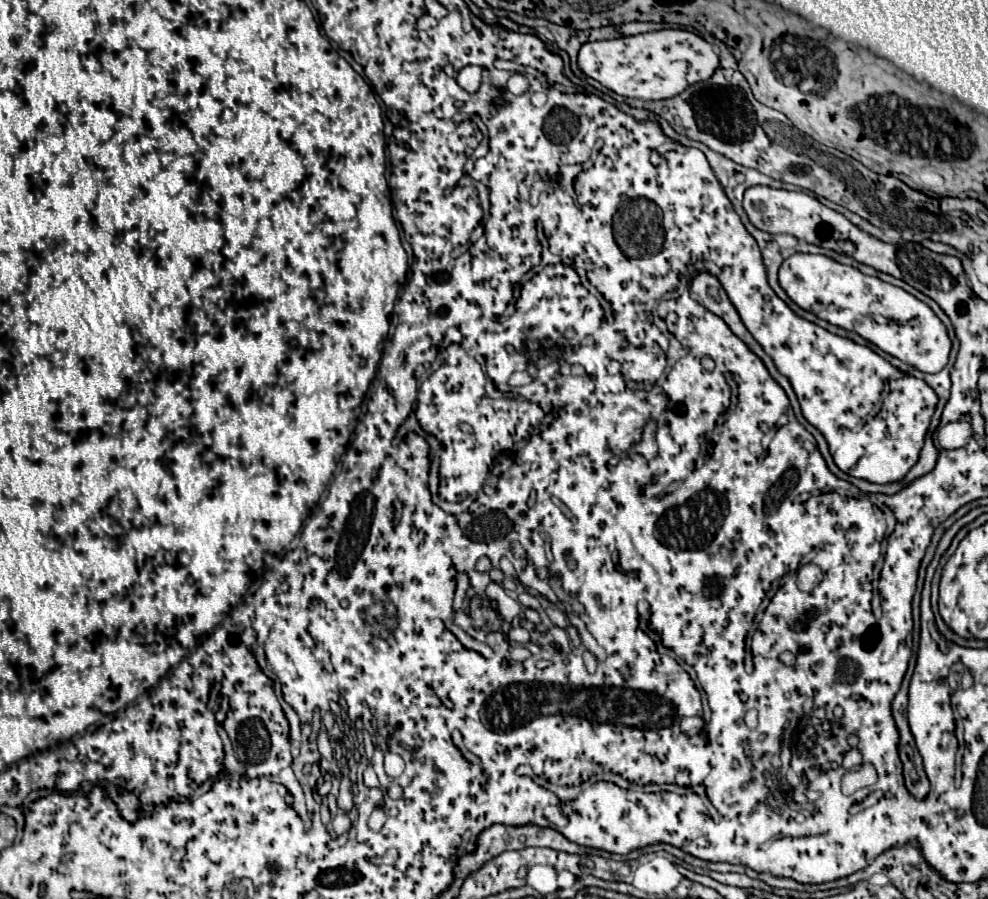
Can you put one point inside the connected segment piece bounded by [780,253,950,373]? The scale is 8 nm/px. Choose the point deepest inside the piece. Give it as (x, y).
(886, 316)

